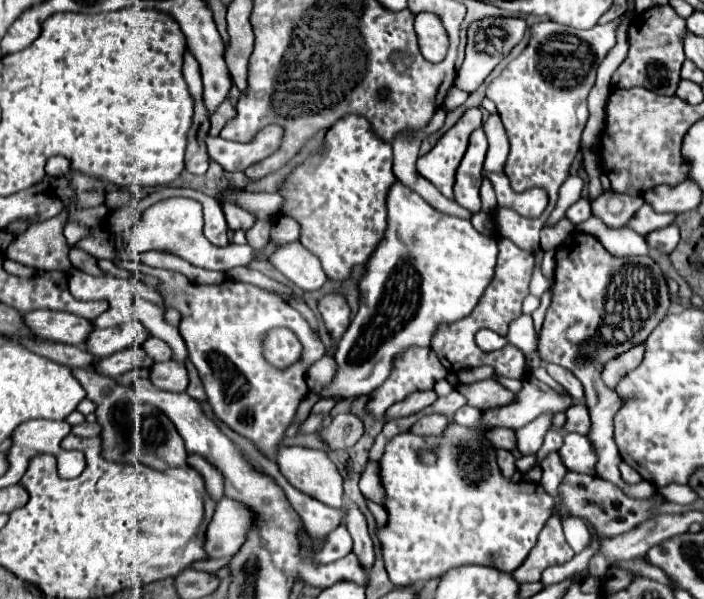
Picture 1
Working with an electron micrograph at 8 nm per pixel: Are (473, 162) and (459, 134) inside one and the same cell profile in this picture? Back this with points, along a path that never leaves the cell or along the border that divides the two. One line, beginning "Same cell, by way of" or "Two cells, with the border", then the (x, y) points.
Two cells, with the border (454, 199), (453, 186), (457, 168), (460, 166), (461, 160), (467, 151), (471, 134), (482, 127)

